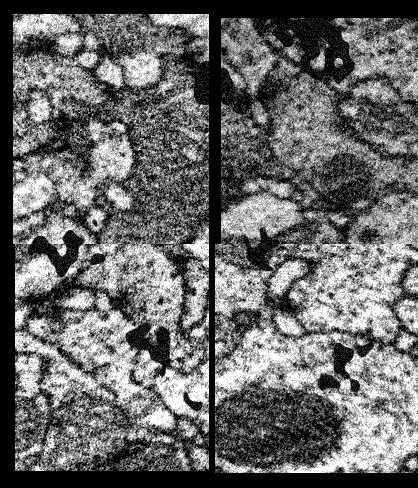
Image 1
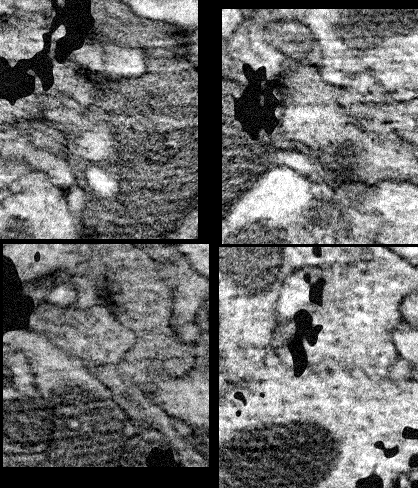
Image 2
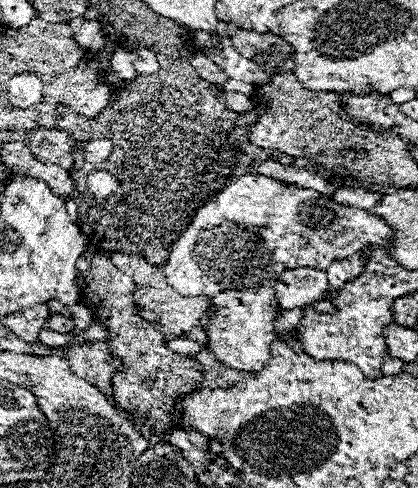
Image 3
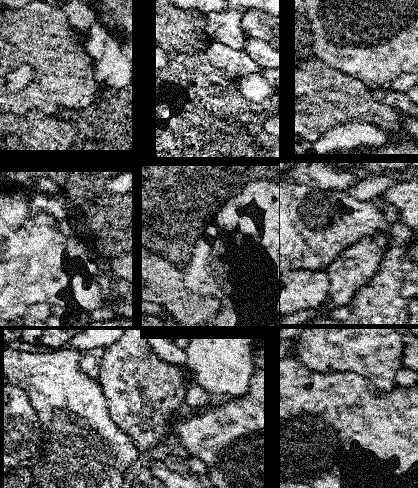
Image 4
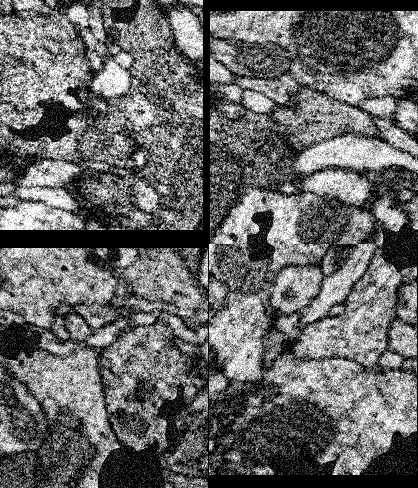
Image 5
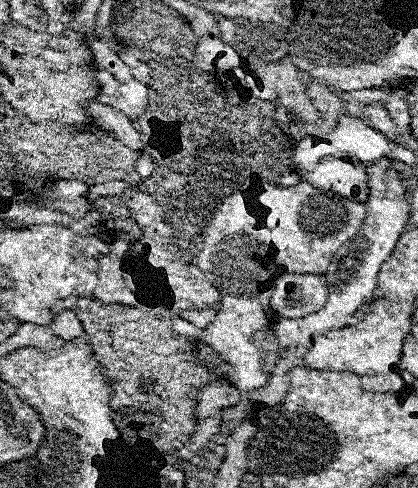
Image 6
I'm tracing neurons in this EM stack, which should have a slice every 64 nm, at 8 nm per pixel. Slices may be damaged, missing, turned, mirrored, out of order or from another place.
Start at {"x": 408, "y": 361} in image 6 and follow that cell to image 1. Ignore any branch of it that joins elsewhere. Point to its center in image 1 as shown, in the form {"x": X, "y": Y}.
{"x": 416, "y": 317}

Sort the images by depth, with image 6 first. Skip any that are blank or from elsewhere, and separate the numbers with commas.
6, 5, 4, 3, 2, 1

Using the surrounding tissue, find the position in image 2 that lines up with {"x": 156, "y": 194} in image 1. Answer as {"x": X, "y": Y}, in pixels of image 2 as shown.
{"x": 138, "y": 184}

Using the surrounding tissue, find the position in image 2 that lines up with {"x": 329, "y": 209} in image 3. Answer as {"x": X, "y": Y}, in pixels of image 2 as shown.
{"x": 336, "y": 205}

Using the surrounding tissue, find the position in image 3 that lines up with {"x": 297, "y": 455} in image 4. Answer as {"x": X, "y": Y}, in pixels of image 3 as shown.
{"x": 300, "y": 446}

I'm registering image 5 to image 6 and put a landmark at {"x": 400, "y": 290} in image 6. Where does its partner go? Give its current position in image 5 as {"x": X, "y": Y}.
{"x": 390, "y": 276}

